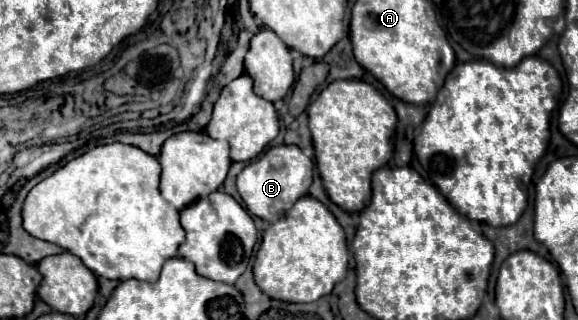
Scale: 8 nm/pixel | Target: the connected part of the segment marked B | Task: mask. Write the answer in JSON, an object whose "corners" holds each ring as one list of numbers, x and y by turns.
{"corners":[[276,145,276,147,270,147,256,161,248,163,238,173,236,187,238,187,238,193,240,193,246,209,252,215,256,215,268,223,274,223,300,197,304,197,308,193,308,187,312,185,312,171,314,171,314,163,296,145]]}

